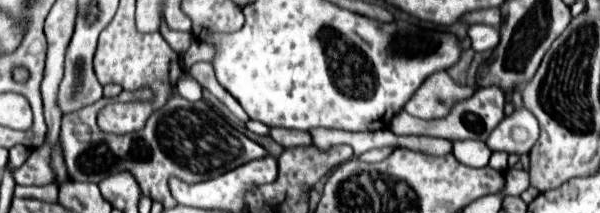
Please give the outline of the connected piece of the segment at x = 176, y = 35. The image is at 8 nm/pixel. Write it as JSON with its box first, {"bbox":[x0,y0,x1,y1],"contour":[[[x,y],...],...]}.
{"bbox":[161,24,193,54],"contour":[[[163,24],[163,28],[161,28],[161,34],[163,34],[163,38],[171,44],[171,48],[177,50],[177,54],[183,54],[183,52],[189,48],[189,44],[193,42],[193,34],[189,34],[189,32],[173,32],[173,30],[167,28],[165,24]]]}

